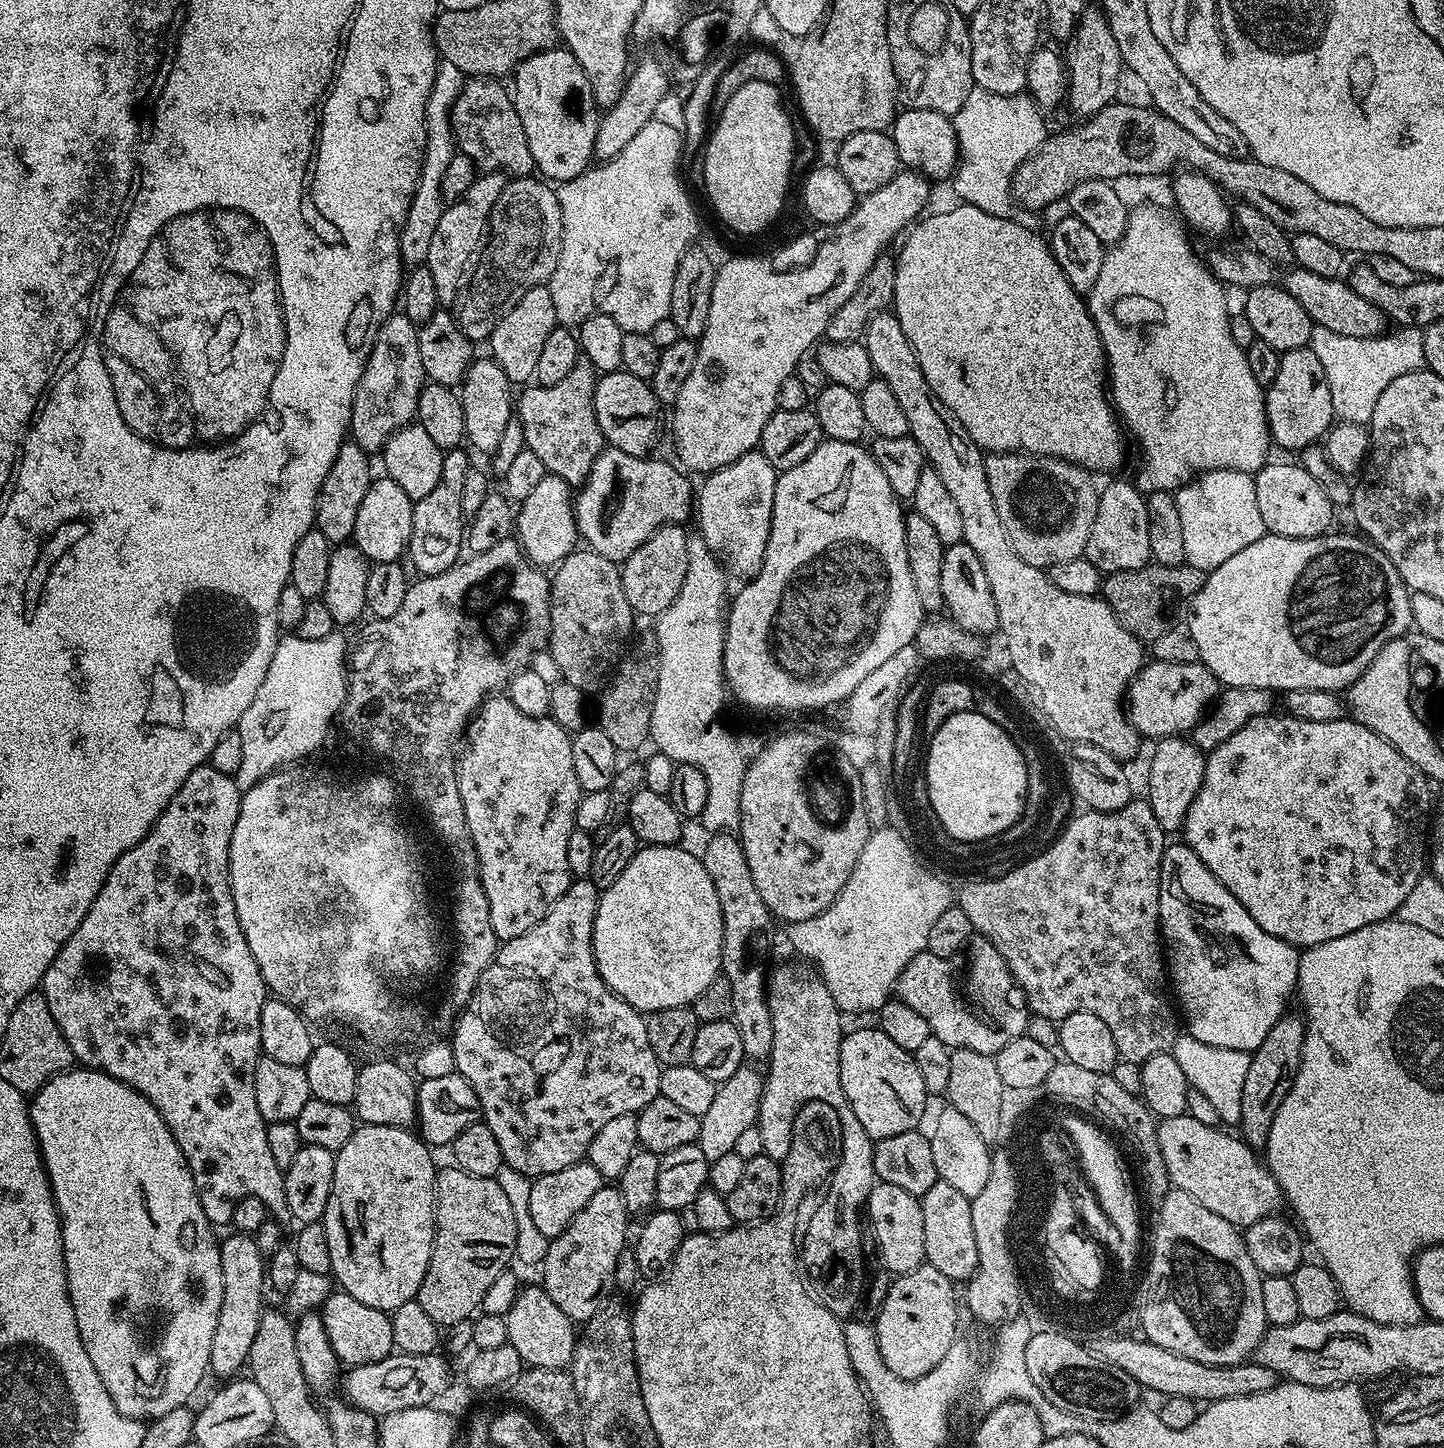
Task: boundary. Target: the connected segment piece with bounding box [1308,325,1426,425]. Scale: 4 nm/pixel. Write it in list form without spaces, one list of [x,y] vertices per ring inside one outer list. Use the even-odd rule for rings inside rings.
[[[1313,325],[1308,346],[1322,363],[1330,389],[1332,412],[1339,421],[1367,425],[1383,390],[1402,374],[1418,372],[1426,366],[1423,331],[1405,327],[1392,331],[1396,332],[1383,332],[1370,338],[1349,338]]]

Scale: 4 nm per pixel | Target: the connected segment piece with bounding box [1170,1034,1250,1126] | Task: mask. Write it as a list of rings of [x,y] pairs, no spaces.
[[[1187,1034],[1177,1035],[1170,1051],[1182,1074],[1186,1074],[1189,1089],[1198,1091],[1211,1101],[1220,1124],[1239,1125],[1242,1114],[1242,1086],[1246,1082],[1246,1073],[1250,1071],[1249,1053],[1242,1050],[1226,1050],[1226,1046],[1210,1046],[1207,1042],[1198,1042],[1198,1038]]]

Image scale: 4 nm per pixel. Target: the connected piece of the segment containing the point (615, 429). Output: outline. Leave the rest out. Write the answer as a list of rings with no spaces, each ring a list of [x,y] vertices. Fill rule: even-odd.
[[[626,371],[605,372],[596,381],[594,414],[607,447],[622,450],[622,454],[647,457],[660,436],[659,398],[652,393],[651,383]]]

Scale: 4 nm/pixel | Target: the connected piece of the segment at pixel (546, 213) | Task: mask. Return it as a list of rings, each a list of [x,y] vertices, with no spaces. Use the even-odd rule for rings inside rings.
[[[512,178],[505,183],[488,219],[480,264],[454,312],[468,340],[487,341],[500,317],[514,310],[526,290],[551,280],[558,266],[563,233],[562,210],[551,183],[540,178]]]

